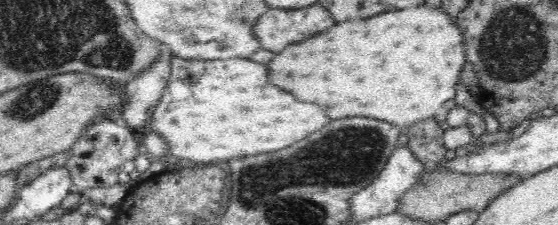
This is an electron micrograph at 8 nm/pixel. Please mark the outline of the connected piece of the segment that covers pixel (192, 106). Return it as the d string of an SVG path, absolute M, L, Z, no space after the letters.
M171 56L171 75L161 100L152 108L146 130L154 131L166 139L169 154L177 159L187 159L196 165L214 164L215 161L231 161L257 153L269 153L289 147L317 129L331 123L329 109L297 101L291 93L277 89L269 83L267 67L250 58L229 58L217 60L193 60Z

